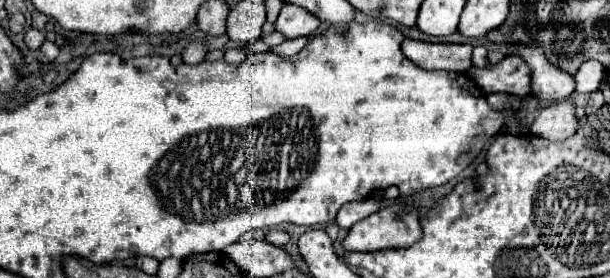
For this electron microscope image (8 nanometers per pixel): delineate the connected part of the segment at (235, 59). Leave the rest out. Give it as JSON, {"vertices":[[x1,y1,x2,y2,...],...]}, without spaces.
{"vertices":[[230,47,230,49,226,49,226,53,224,53,224,61,232,63,232,65,242,63,246,57,248,57,246,47]]}

